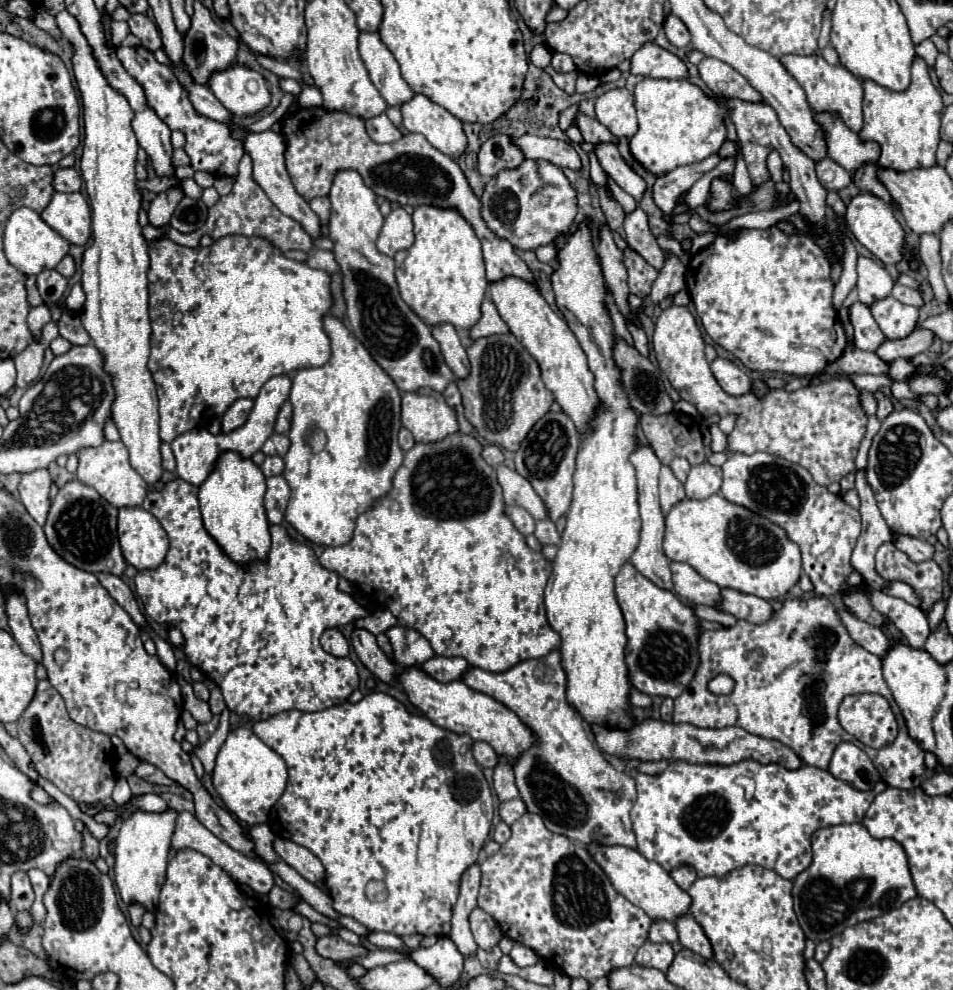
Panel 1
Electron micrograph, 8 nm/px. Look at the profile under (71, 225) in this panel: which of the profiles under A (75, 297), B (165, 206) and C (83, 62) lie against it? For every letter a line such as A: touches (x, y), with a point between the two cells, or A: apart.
A: apart
B: apart
C: touches (91, 217)

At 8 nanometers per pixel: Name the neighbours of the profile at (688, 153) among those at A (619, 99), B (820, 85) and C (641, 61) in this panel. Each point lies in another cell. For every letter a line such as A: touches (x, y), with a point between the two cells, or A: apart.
A: touches (636, 115)
B: apart
C: touches (665, 78)

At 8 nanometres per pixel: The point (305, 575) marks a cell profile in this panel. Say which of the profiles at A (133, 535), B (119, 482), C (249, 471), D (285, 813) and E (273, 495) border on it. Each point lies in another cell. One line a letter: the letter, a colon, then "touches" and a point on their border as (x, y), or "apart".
A: touches (166, 534)
B: touches (144, 497)
C: touches (220, 546)
D: touches (300, 710)
E: touches (277, 524)

